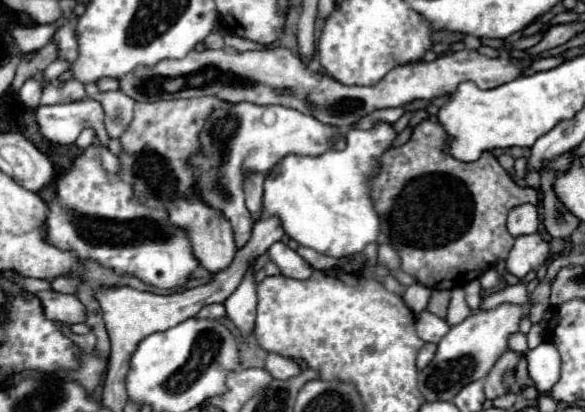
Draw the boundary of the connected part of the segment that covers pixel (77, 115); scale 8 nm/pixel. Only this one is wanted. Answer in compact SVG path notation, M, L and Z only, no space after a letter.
M94 99L48 105L36 109L36 121L42 137L50 145L70 145L76 141L84 127L92 127L98 135L98 141L108 147L108 133L104 129L104 111L102 105Z

